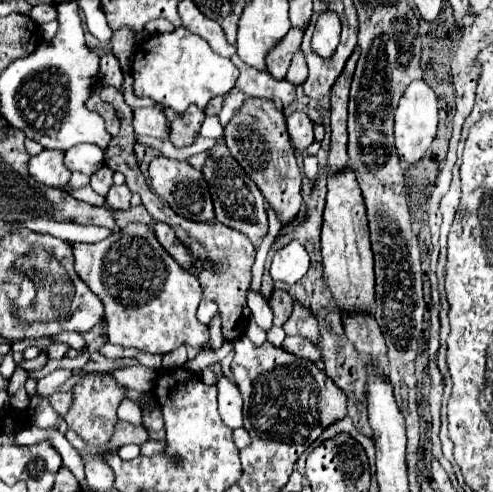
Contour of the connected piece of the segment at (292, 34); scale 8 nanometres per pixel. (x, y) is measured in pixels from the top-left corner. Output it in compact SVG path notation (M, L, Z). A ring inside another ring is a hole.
M291 28L283 40L279 40L267 54L265 62L267 62L267 68L269 72L273 72L273 76L285 76L287 68L289 68L289 62L291 62L291 56L299 50L301 46L301 38L303 38L303 32L299 28Z

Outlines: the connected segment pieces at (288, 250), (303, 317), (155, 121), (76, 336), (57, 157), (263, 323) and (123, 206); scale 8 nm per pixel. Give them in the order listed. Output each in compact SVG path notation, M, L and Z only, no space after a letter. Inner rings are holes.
M293 240L285 248L277 250L273 256L273 262L271 262L273 282L295 284L305 276L307 270L309 270L309 254L297 240Z
M295 302L295 308L293 308L293 314L283 324L283 330L285 330L287 336L301 334L301 336L311 338L313 342L319 342L319 332L317 332L317 320L315 320L315 316L311 314L309 308L305 308L305 306L297 304L297 302Z
M137 108L133 110L133 130L135 136L153 136L153 138L171 138L171 126L165 114L157 108Z
M61 332L61 334L53 336L56 343L66 343L75 350L82 350L86 346L86 342L80 333Z
M43 150L31 156L29 174L37 182L53 188L63 188L71 176L71 172L63 166L63 152L57 152L57 150Z
M253 290L249 292L249 308L251 308L251 318L257 326L261 326L263 330L269 330L273 326L273 312L259 292Z
M113 186L109 194L105 196L107 204L115 212L125 212L129 210L129 188L127 186Z

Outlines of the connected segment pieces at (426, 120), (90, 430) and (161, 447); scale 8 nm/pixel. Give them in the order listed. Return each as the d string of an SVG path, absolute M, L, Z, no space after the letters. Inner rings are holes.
M415 80L403 92L395 112L395 148L405 164L415 164L437 136L437 96L425 80Z
M99 374L99 376L87 376L83 378L75 388L75 398L73 398L73 408L65 416L67 426L83 438L89 446L105 446L113 432L115 432L115 422L117 422L117 406L125 398L125 388L119 386L113 378Z
M147 440L141 446L141 452L143 454L161 454L161 452L165 452L165 448L167 448L165 440Z

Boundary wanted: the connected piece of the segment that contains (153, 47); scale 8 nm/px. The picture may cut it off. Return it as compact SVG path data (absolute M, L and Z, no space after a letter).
M183 26L175 28L173 32L151 36L145 44L139 44L135 50L135 96L149 96L155 102L175 108L177 112L185 112L189 104L199 104L199 108L205 108L205 104L213 96L229 92L235 86L237 76L239 72L231 64L231 60L217 56L201 36L189 32Z

